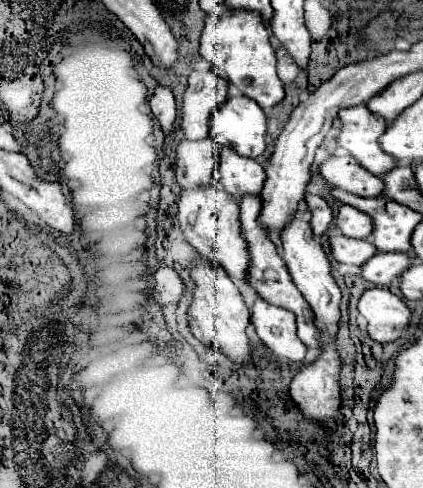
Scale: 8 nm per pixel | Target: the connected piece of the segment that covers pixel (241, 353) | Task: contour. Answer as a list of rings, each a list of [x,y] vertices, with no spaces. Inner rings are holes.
[[[206,260],[194,266],[192,278],[196,282],[194,300],[188,308],[188,320],[190,320],[192,334],[206,346],[212,346],[224,356],[228,356],[234,364],[250,364],[252,362],[250,340],[246,334],[246,328],[250,324],[250,312],[242,300],[238,286],[224,272],[208,266]]]

